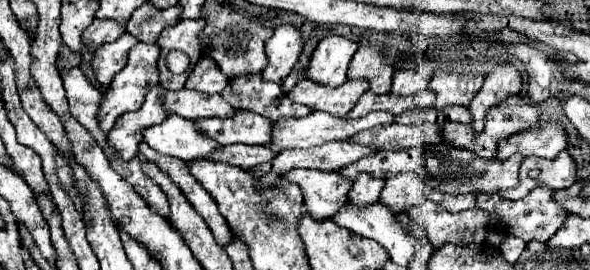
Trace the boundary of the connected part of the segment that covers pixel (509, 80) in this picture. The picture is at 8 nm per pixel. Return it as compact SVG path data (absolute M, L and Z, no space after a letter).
M495 61L493 71L485 79L485 85L469 103L469 111L473 115L473 123L471 123L473 129L481 131L487 111L493 105L497 105L499 99L503 99L505 95L519 93L521 87L523 87L523 79L517 67L509 61Z

